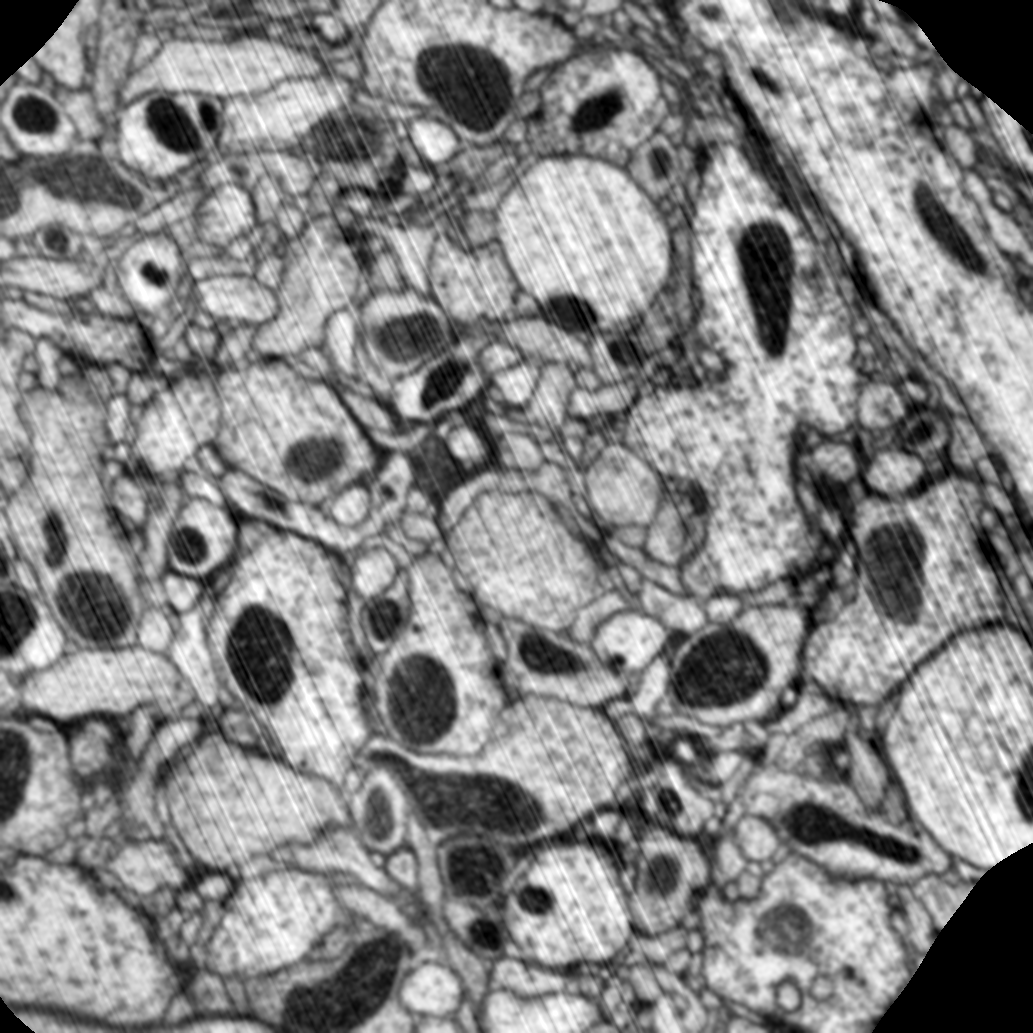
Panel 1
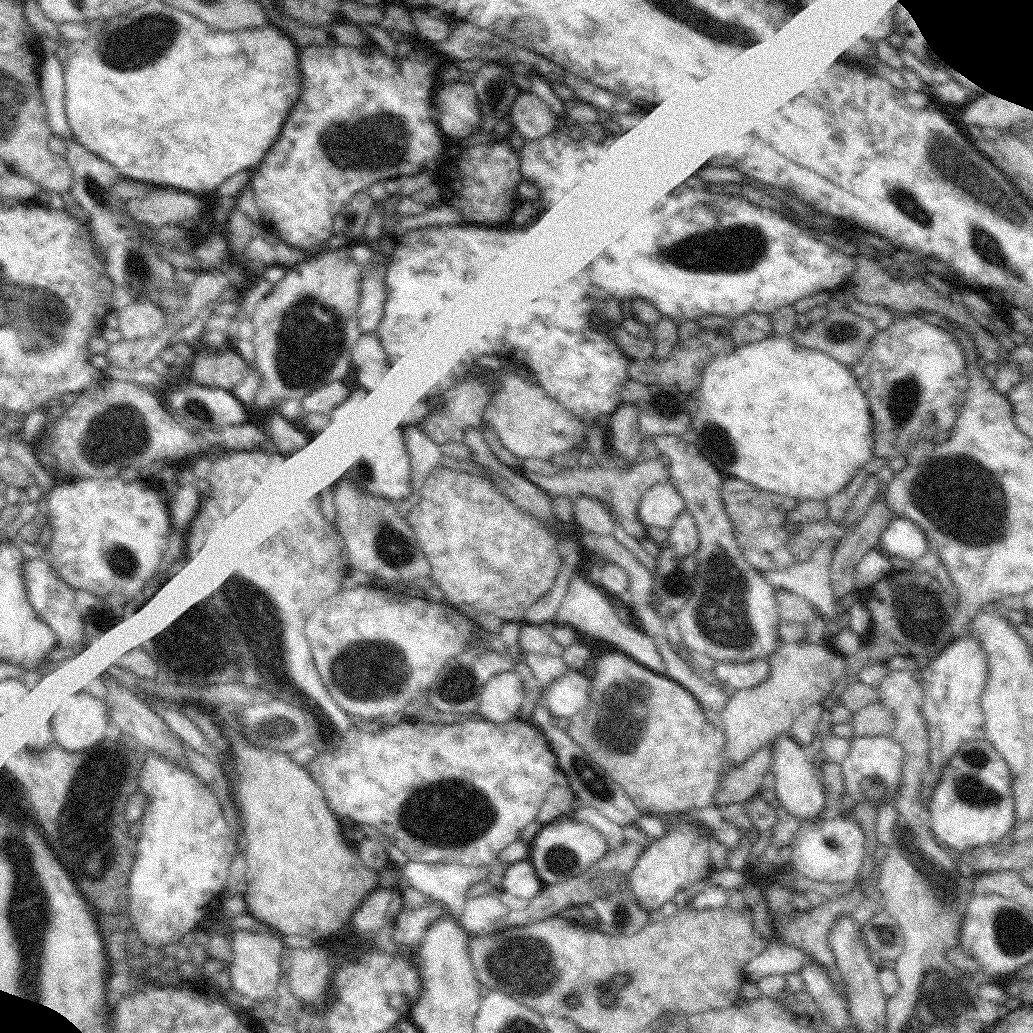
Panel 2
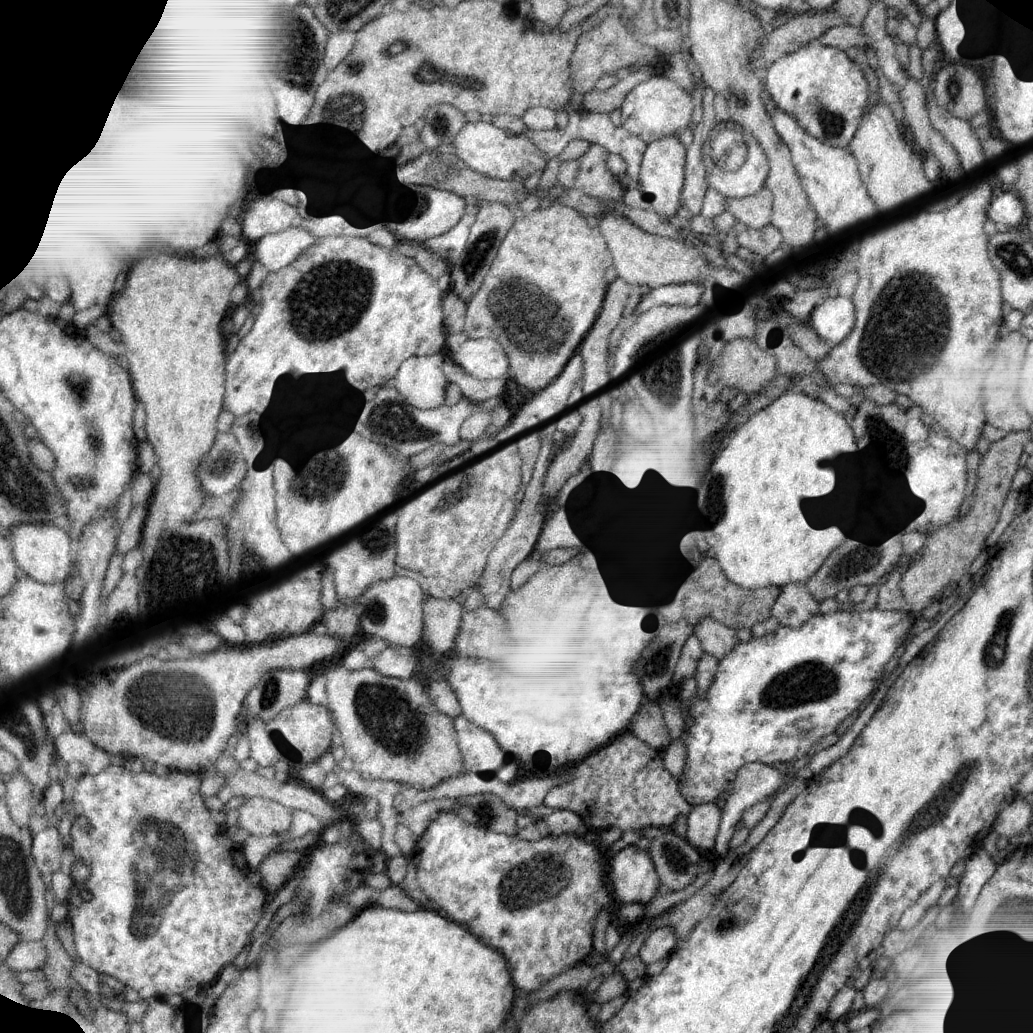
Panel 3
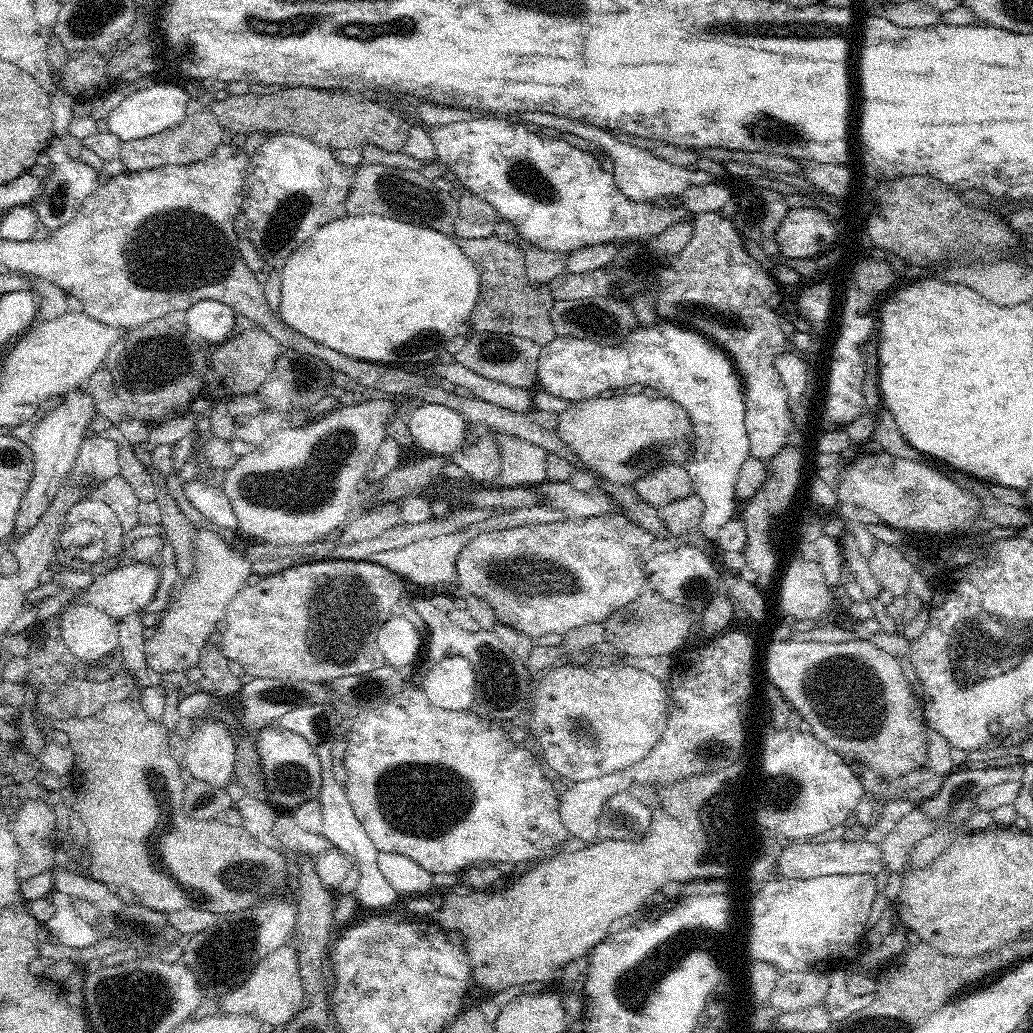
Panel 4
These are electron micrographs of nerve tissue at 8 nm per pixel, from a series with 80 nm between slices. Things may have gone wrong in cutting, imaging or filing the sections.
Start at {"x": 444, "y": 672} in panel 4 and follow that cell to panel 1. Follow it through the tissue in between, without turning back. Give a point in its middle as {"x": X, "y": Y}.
{"x": 373, "y": 572}

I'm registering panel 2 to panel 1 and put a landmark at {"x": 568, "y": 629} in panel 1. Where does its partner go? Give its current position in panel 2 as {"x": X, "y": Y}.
{"x": 410, "y": 504}

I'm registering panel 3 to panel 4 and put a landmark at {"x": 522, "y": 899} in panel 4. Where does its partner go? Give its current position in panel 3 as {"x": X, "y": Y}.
{"x": 199, "y": 333}

